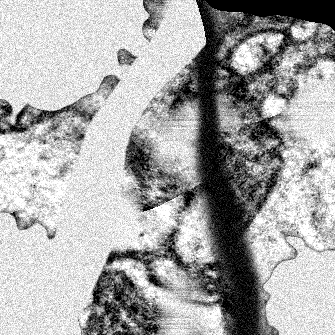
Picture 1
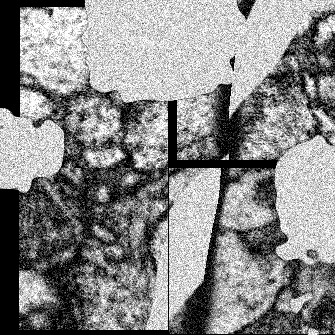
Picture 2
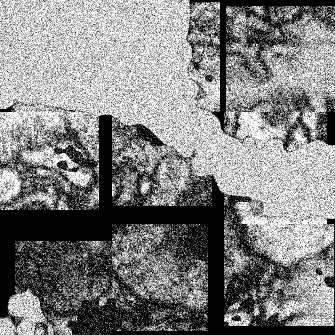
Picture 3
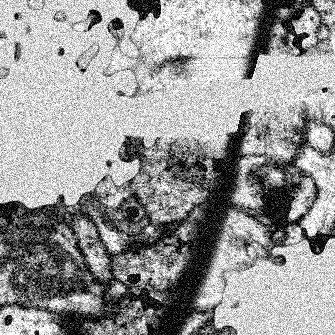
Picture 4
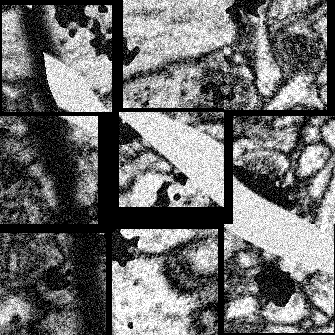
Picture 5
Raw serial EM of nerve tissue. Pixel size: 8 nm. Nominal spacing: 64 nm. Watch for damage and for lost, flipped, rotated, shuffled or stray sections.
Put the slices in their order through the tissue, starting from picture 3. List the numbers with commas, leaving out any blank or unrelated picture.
3, 1, 4, 2, 5

